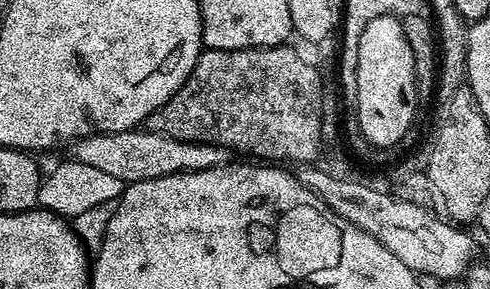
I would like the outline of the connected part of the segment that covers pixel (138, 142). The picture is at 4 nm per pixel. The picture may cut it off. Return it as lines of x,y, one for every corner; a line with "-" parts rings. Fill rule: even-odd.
136,128
125,132
108,134
88,134
70,143
70,157
81,164
89,164
109,176
117,176
125,184
153,180
181,172
201,172
205,168
226,166
232,161
232,151
217,144
204,142
182,142
173,140
168,134
160,134
154,129

